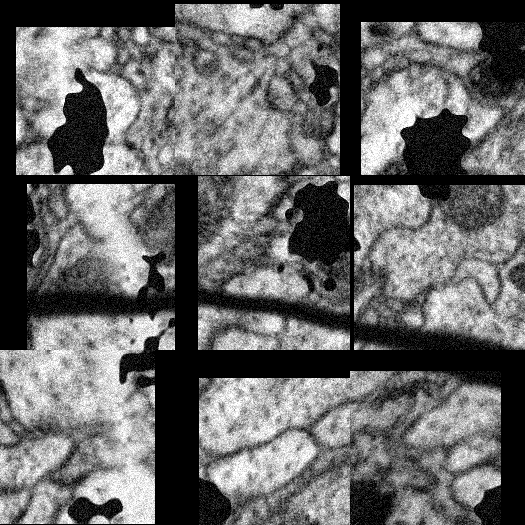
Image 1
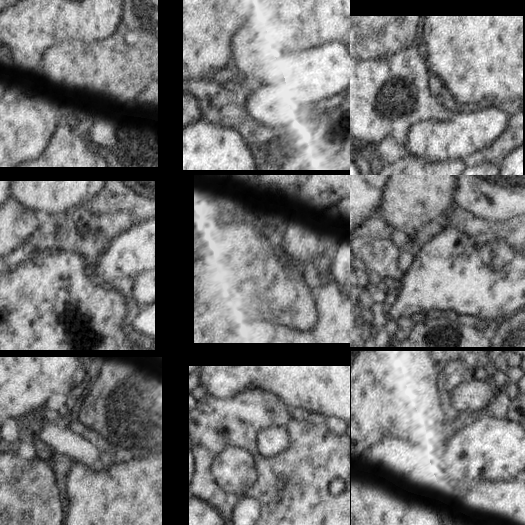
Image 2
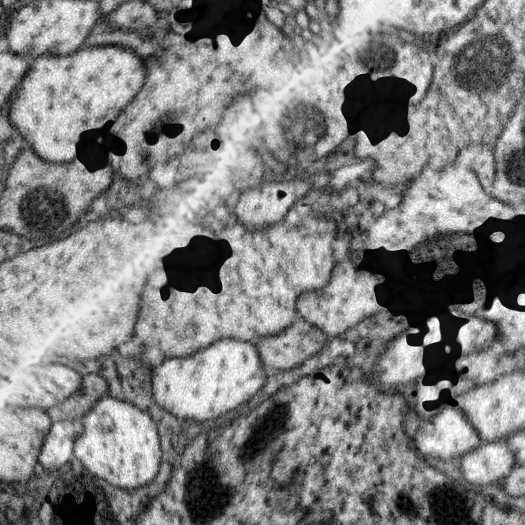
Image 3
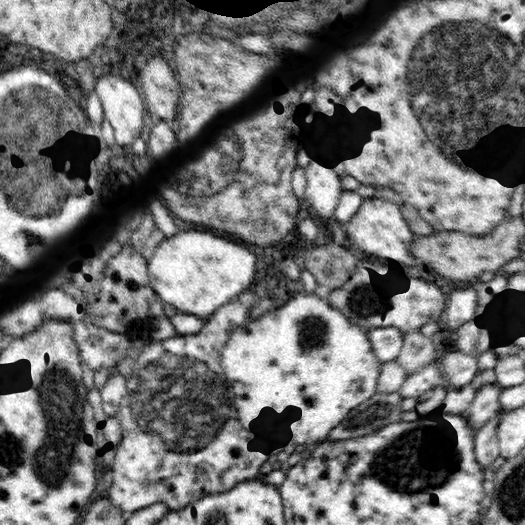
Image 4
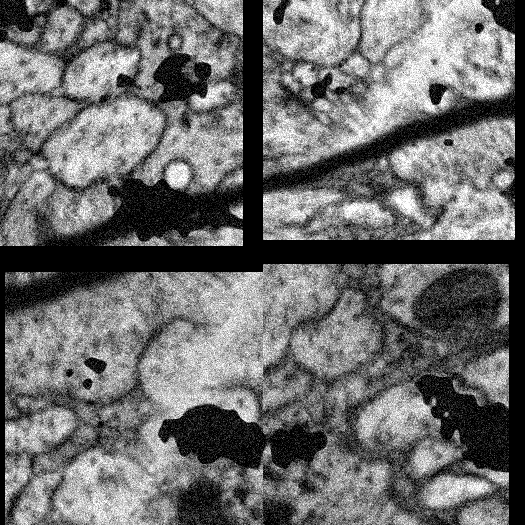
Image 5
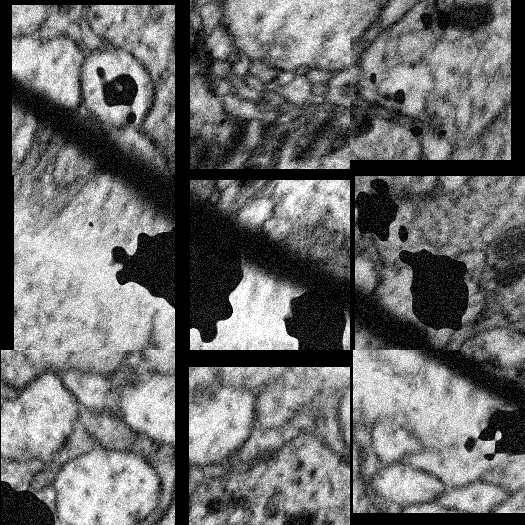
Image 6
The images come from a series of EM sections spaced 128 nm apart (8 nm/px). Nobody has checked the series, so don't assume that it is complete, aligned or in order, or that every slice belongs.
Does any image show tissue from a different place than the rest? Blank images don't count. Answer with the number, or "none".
4

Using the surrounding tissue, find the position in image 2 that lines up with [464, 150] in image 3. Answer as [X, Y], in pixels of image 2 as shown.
[152, 82]

